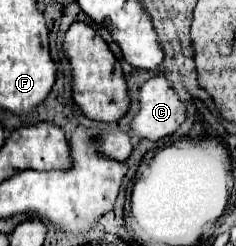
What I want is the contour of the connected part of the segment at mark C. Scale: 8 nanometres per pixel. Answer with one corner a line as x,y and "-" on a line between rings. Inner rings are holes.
159,74
139,90
139,112
131,120
131,132
157,142
173,134
185,120
185,106
165,76

